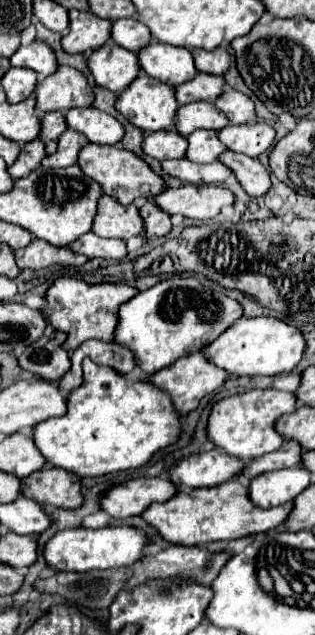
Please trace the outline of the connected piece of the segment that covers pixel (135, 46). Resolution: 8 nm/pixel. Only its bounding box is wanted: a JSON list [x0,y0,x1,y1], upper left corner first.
[112,19,152,51]

